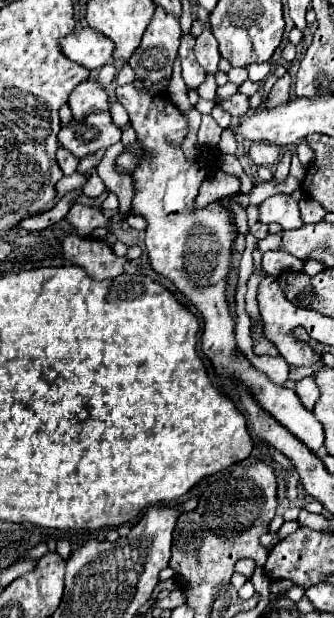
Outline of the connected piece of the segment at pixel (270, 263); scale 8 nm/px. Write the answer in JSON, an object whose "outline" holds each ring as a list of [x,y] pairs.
{"outline":[[[267,251],[261,261],[263,271],[275,277],[283,271],[303,271],[303,265],[305,265],[303,259],[297,259],[285,251]]]}

